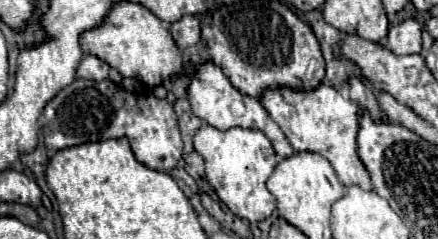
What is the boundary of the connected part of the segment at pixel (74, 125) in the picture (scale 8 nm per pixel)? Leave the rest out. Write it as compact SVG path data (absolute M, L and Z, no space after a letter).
M74 80L62 88L46 106L46 132L44 142L50 152L58 152L68 146L86 142L100 142L126 136L136 158L154 170L172 170L182 156L182 138L176 124L174 108L168 100L160 100L154 94L138 95L112 80Z

